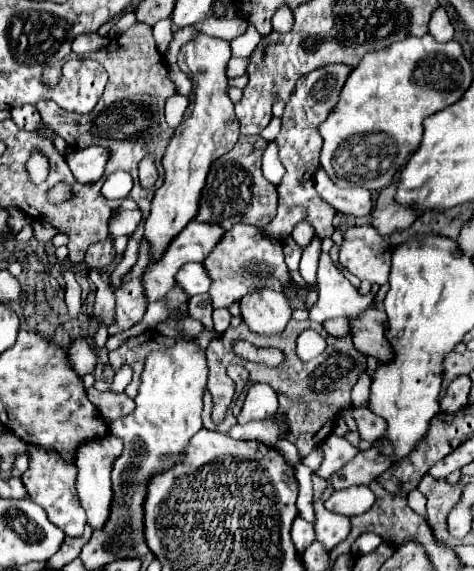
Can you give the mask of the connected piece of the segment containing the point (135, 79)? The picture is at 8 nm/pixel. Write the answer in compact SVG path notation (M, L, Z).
M144 22L132 24L124 34L120 34L116 40L112 40L106 48L98 50L96 56L98 56L96 60L100 60L100 64L108 70L110 78L106 84L106 92L100 98L100 104L90 114L74 114L74 112L62 110L60 106L56 106L54 102L48 102L48 100L38 102L36 108L38 108L44 124L54 128L56 134L60 134L72 148L80 150L90 144L104 146L110 152L106 172L126 170L134 176L134 188L130 192L130 198L136 200L138 210L142 212L142 222L138 224L136 232L130 236L128 248L112 272L112 292L114 292L116 286L120 286L120 278L124 274L128 274L128 270L132 270L132 266L138 260L140 242L142 242L142 234L144 234L142 224L146 222L146 218L150 214L152 194L162 184L162 180L158 178L158 182L152 188L142 188L140 180L138 180L138 164L142 162L144 156L152 156L158 170L162 170L160 158L164 154L164 148L168 146L168 140L174 134L164 120L164 102L166 102L166 98L176 94L176 86L168 78L168 68L166 68L160 52L156 50L152 27Z

